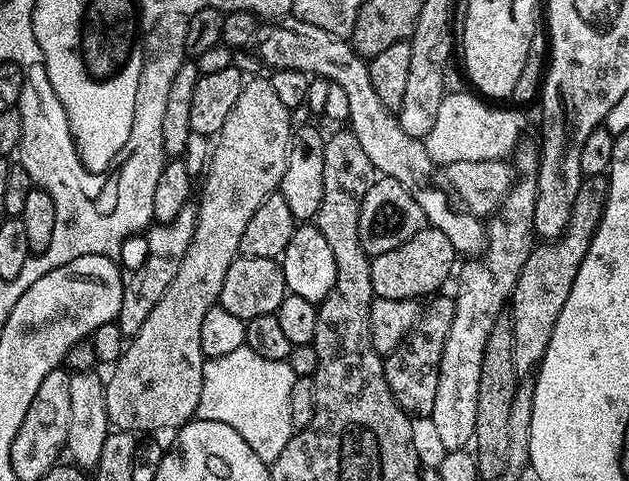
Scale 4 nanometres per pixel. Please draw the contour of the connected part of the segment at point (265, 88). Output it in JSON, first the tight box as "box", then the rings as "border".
{"box":[104,80,292,435],"border":[[[245,80],[238,103],[234,103],[226,123],[222,123],[214,138],[212,156],[203,178],[204,190],[198,193],[198,223],[194,239],[190,239],[190,247],[186,247],[186,255],[182,255],[178,275],[174,275],[170,287],[166,287],[166,295],[154,303],[154,311],[150,311],[146,323],[142,323],[140,330],[125,344],[124,354],[111,366],[112,374],[107,374],[104,383],[106,415],[117,430],[137,435],[152,433],[155,429],[175,431],[195,418],[198,399],[202,395],[202,371],[206,360],[202,351],[202,319],[206,311],[219,302],[226,271],[230,271],[230,263],[240,253],[246,223],[250,223],[261,203],[280,188],[282,171],[286,171],[288,144],[292,141],[292,117],[286,103],[278,100],[271,80]]]}

